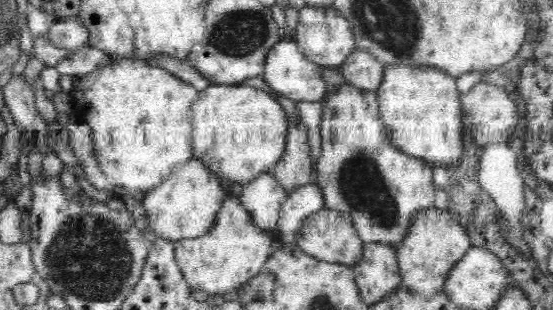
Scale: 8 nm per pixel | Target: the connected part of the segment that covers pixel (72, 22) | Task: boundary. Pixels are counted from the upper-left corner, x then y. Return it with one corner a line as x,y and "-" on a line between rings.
75,16
53,22
45,37
61,49
81,51
88,40
88,31

